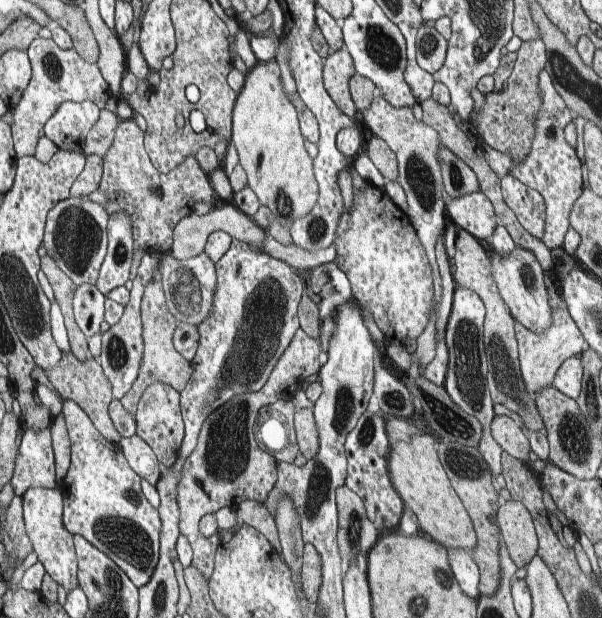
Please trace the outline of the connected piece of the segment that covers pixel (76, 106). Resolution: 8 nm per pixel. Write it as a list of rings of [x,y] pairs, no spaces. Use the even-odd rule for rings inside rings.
[[[92,100],[64,102],[44,126],[44,135],[57,148],[83,151],[87,135],[99,115],[100,109]]]

